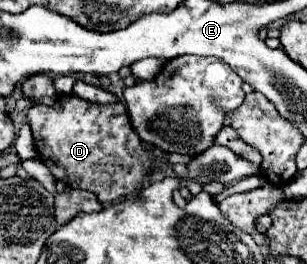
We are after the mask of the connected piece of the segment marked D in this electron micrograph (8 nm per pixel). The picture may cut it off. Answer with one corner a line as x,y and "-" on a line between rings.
73,93
59,95
51,107
33,105
27,113
27,119
33,131
35,149
41,161
53,173
53,177
63,181
71,189
85,189
85,191
95,193
101,203
119,201
121,197
127,197
139,191
147,173
153,171
153,157
149,151
143,149
141,139
137,139
137,133
133,131
129,117
127,117
127,109
121,101
111,103
111,105
99,105
99,103
89,103
85,99
79,99

